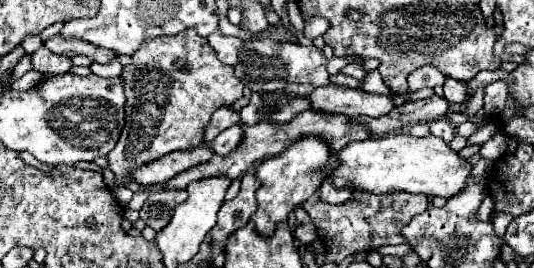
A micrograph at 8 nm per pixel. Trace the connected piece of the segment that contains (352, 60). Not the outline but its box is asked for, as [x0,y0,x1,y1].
[340,55,366,79]

